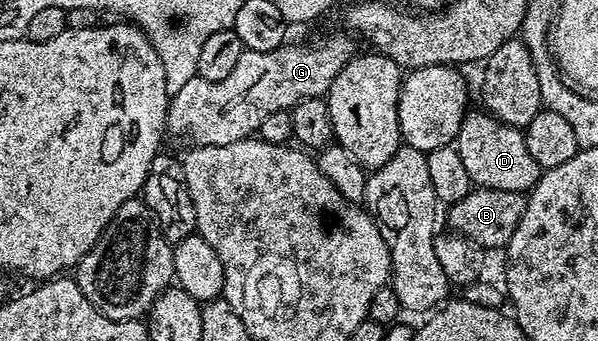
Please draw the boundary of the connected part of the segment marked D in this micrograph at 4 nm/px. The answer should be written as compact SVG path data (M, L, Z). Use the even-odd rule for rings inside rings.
M480 109L469 110L464 116L462 129L454 146L466 165L466 173L470 173L476 187L527 193L542 174L538 161L534 161L534 157L530 157L530 149L526 149L523 130L499 123Z

